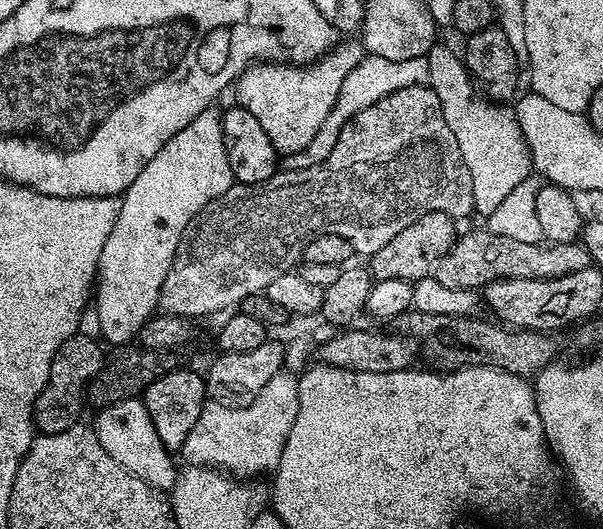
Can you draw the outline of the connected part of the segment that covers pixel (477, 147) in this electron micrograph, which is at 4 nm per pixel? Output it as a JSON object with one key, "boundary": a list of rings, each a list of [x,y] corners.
{"boundary":[[[436,45],[430,49],[427,58],[430,65],[428,86],[435,93],[435,97],[439,97],[439,105],[443,105],[443,117],[447,120],[451,133],[455,133],[455,141],[459,141],[459,153],[463,153],[467,173],[471,173],[471,189],[475,189],[473,210],[478,216],[481,214],[481,217],[487,217],[495,213],[496,207],[511,194],[511,189],[515,189],[515,185],[530,178],[533,162],[529,156],[529,146],[523,137],[516,114],[510,108],[509,111],[505,108],[508,106],[482,94],[464,62],[459,58],[458,52],[456,55],[442,45]]]}

